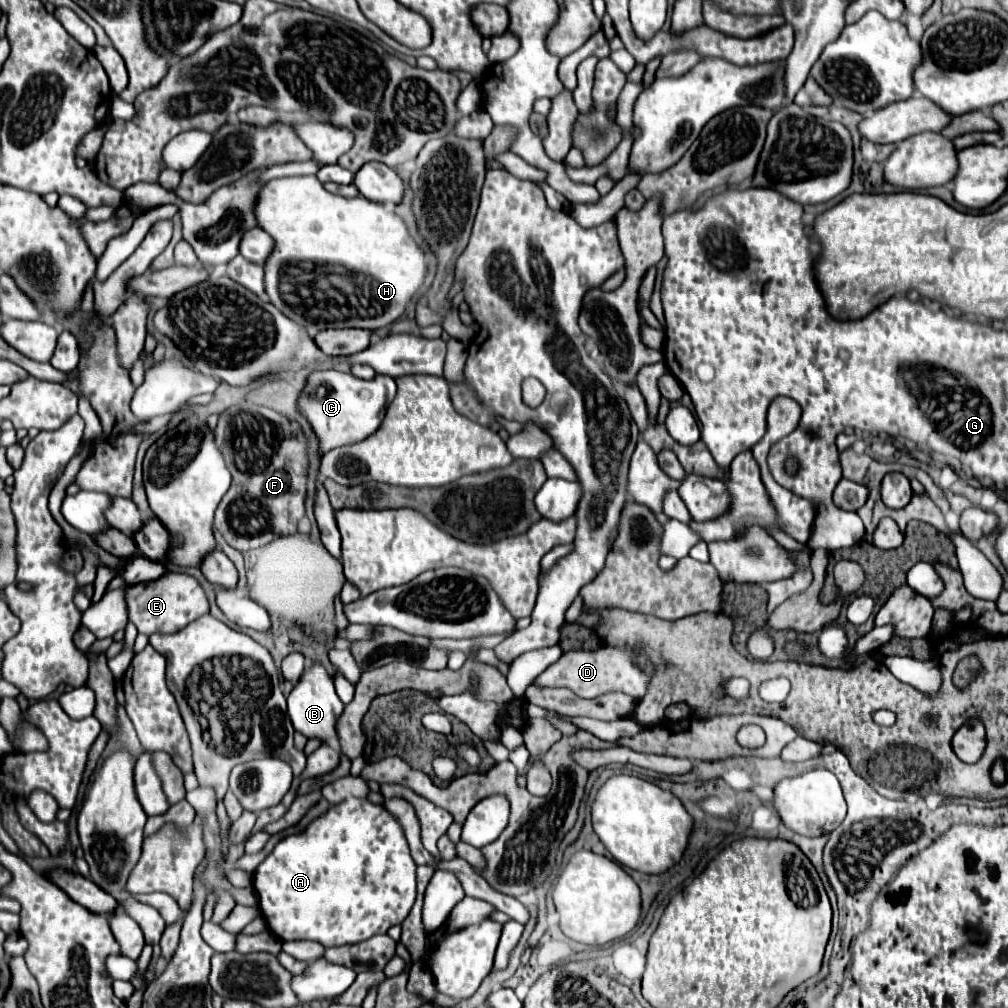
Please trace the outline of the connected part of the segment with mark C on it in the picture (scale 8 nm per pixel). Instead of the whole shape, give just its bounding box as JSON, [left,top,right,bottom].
[298,370,396,454]

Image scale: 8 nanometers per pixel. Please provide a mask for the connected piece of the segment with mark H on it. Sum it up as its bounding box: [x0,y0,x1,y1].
[254,176,426,336]

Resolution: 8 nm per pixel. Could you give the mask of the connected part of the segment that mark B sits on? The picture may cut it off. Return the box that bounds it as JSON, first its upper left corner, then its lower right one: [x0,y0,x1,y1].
[288,664,344,744]

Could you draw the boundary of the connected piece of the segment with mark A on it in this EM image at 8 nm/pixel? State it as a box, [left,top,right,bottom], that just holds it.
[254,798,416,948]

